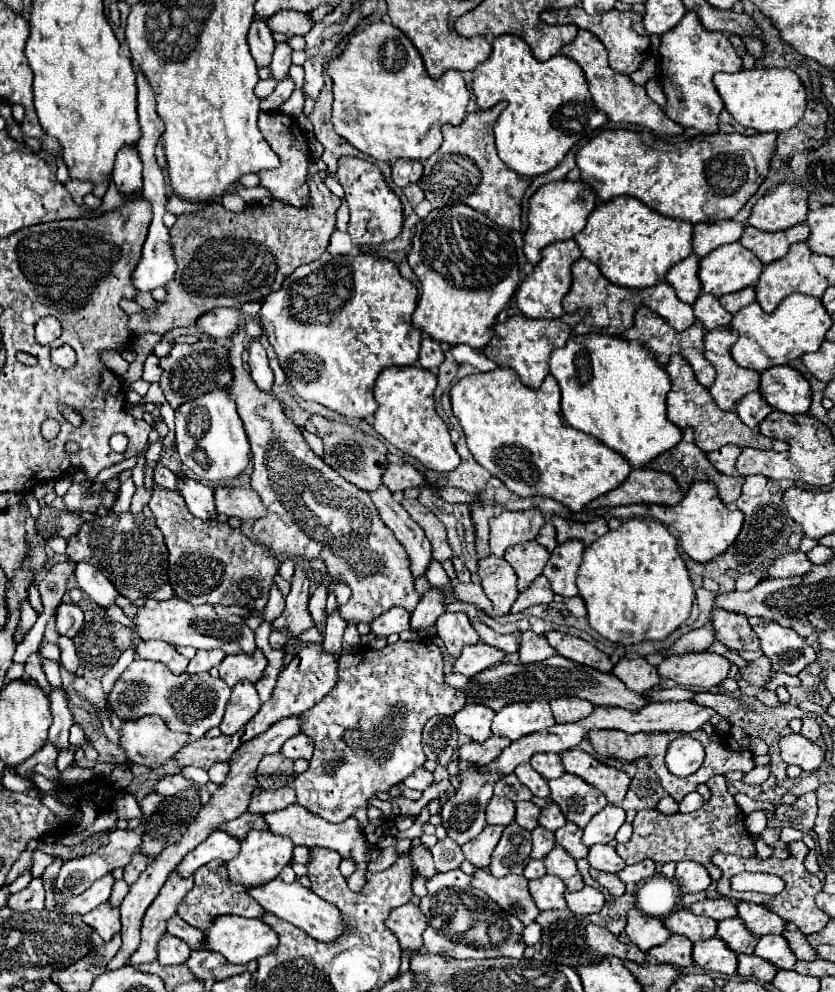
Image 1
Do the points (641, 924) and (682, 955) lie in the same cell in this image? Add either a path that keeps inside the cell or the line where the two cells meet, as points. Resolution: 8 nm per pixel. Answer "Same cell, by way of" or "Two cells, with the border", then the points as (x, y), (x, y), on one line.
Two cells, with the border (647, 953), (650, 948), (660, 946), (660, 944), (666, 942), (671, 935)

